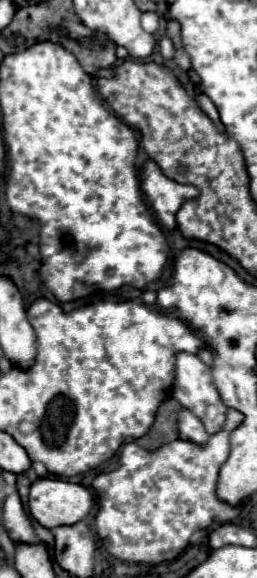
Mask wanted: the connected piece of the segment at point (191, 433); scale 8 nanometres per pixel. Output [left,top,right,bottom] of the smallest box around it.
[179,409,209,445]

